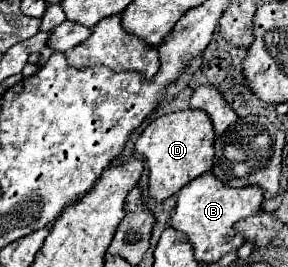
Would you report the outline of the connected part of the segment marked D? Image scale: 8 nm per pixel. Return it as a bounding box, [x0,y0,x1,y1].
[135,110,213,202]

